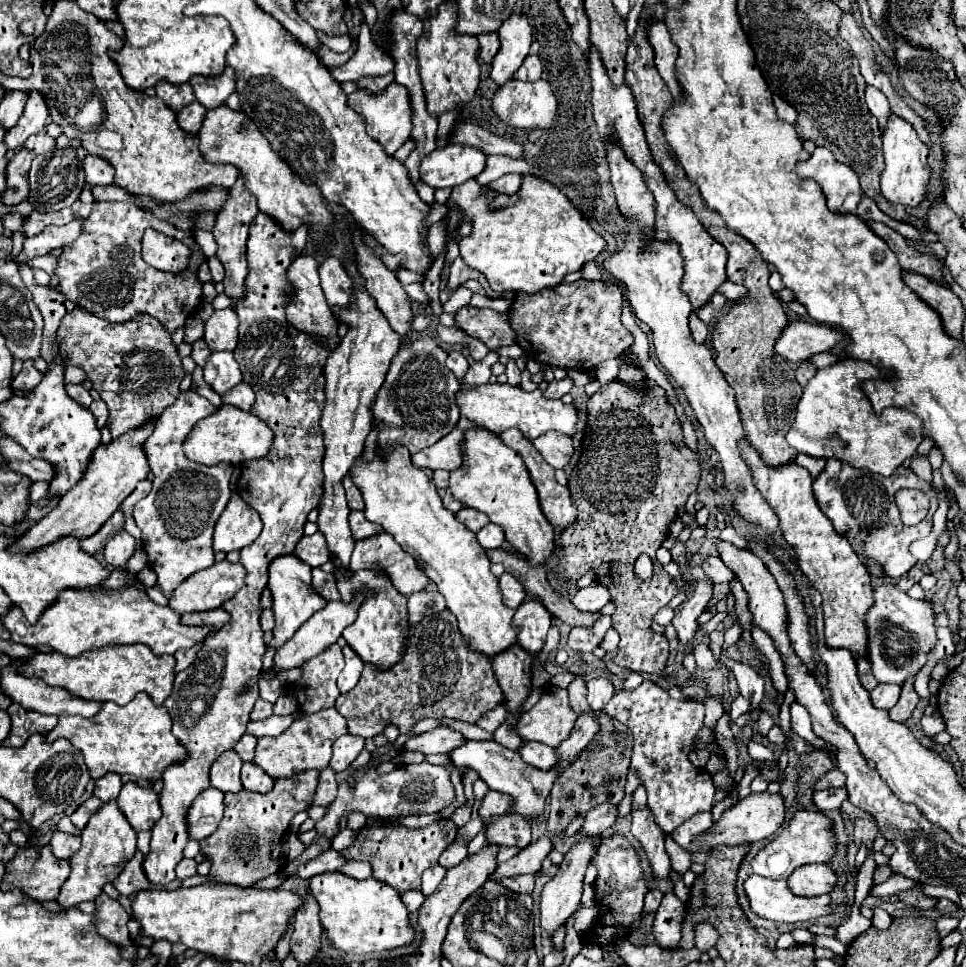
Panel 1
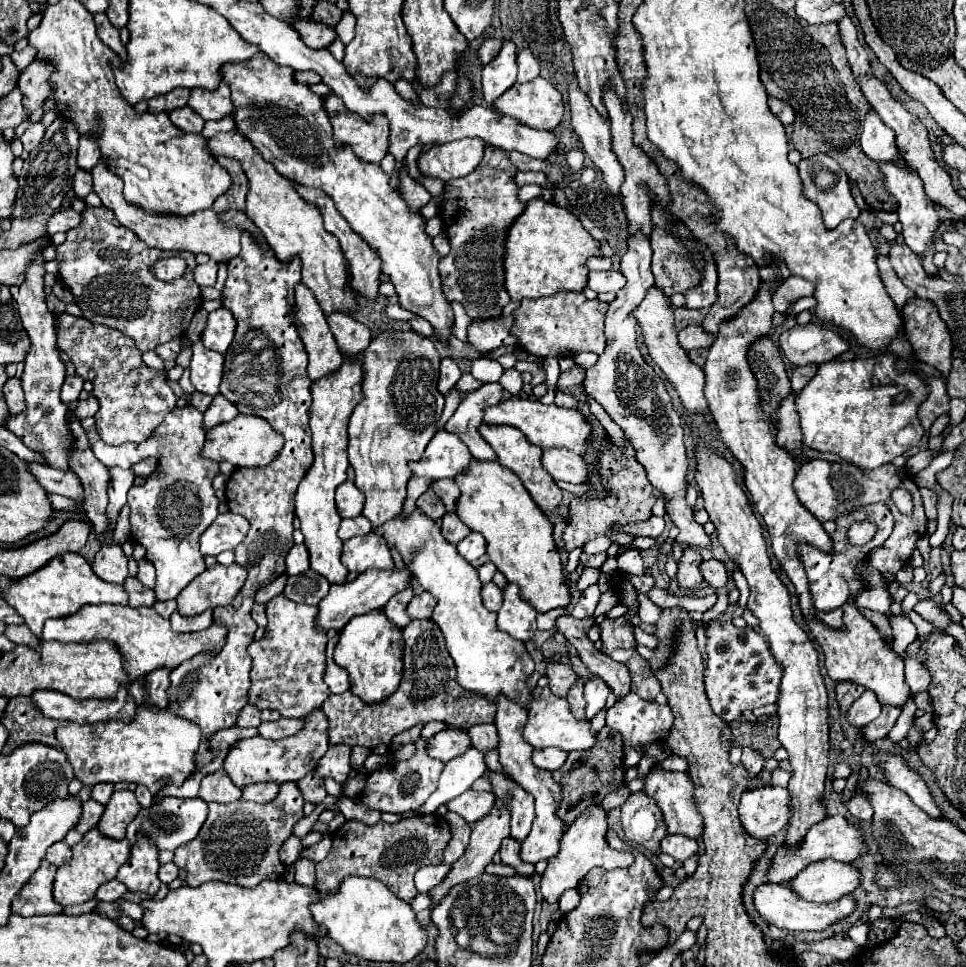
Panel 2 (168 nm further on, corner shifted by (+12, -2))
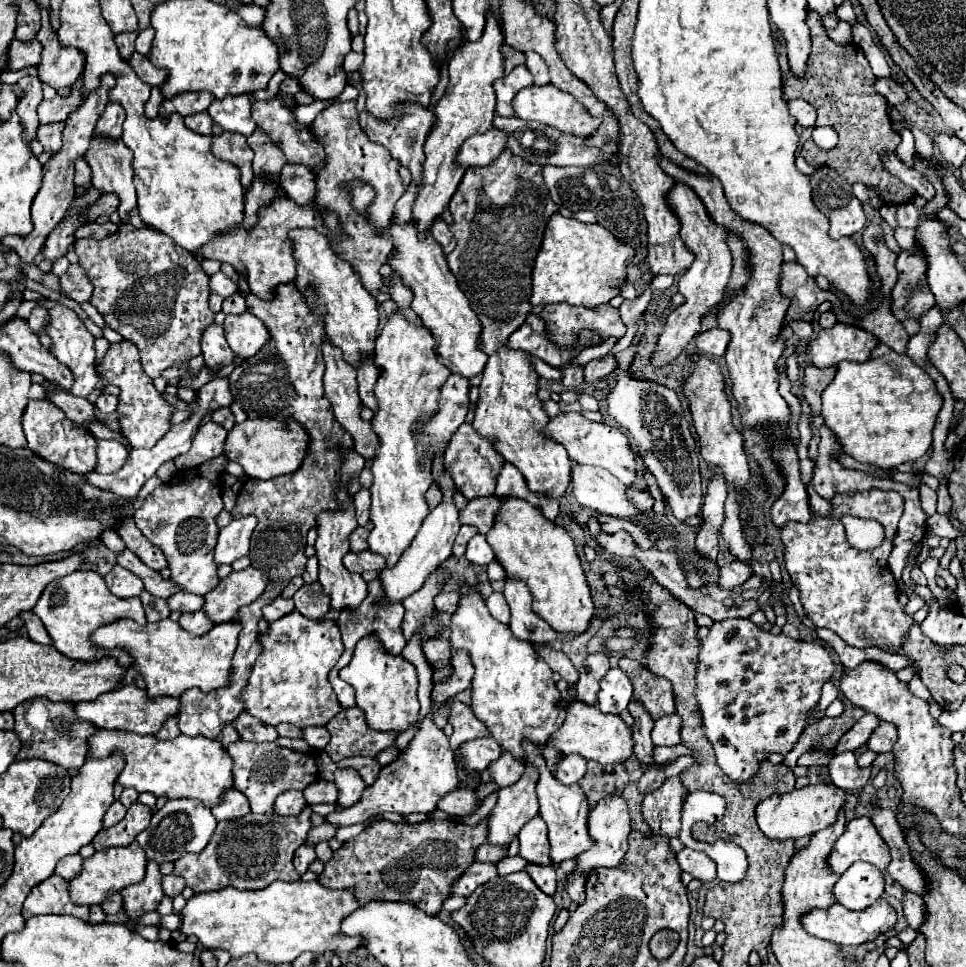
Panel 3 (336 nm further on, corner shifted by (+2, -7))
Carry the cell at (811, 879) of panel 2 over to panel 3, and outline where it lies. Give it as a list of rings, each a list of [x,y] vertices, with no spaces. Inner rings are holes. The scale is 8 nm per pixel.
[[[856,862],[840,876],[834,894],[838,904],[850,910],[868,908],[884,894],[884,874],[872,864]]]

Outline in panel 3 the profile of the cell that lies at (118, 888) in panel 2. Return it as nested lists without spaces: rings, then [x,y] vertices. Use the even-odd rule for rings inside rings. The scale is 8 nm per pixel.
[[[112,894],[112,896],[106,898],[100,906],[102,906],[102,910],[104,910],[106,914],[116,914],[118,910],[122,910],[122,896],[120,896],[120,894]]]

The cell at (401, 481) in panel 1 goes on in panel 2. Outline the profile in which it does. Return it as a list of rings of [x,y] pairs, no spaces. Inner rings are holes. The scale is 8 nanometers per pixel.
[[[416,507],[410,515],[400,513],[390,519],[390,523],[376,527],[374,533],[382,535],[390,547],[398,549],[418,583],[436,597],[438,603],[432,621],[444,633],[446,649],[456,663],[458,683],[468,691],[490,697],[492,701],[496,701],[498,693],[504,693],[522,707],[528,707],[530,691],[526,679],[534,671],[534,661],[522,641],[498,631],[496,613],[488,611],[482,603],[482,581],[478,579],[478,571],[458,555],[456,545],[446,543],[438,523]]]

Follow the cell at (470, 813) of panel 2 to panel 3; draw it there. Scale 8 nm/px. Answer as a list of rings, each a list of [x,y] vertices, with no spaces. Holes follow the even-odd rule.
[[[456,788],[456,790],[448,792],[448,796],[442,796],[438,802],[438,808],[448,812],[450,816],[466,816],[476,806],[478,806],[476,794],[472,790],[464,790],[464,788]]]

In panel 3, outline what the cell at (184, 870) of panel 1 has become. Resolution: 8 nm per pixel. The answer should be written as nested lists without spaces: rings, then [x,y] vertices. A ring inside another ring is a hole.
[[[170,874],[170,876],[164,876],[162,878],[162,890],[164,890],[164,894],[166,896],[170,896],[170,898],[174,898],[174,896],[178,896],[178,894],[182,894],[182,890],[184,890],[184,880],[182,878],[178,878],[178,876],[174,876],[174,874]]]

